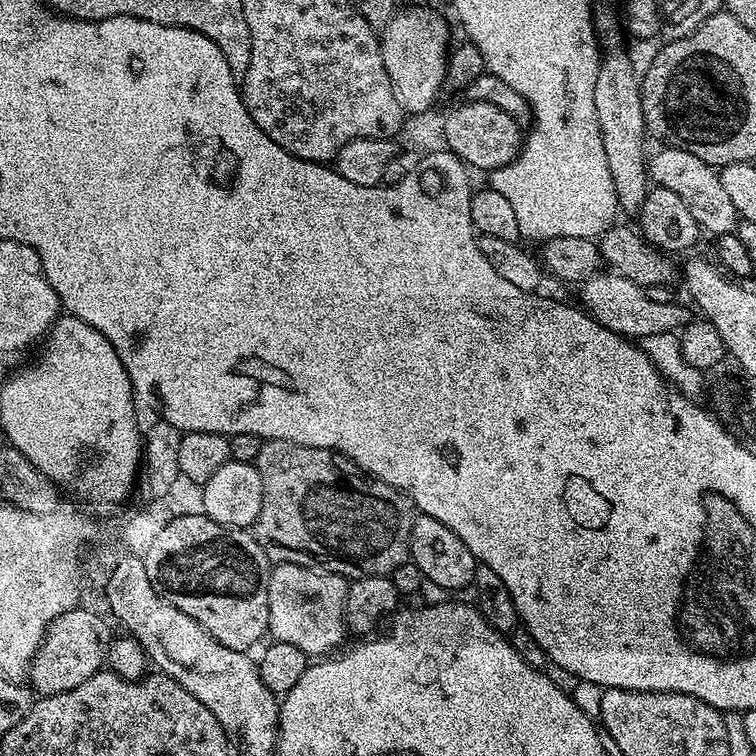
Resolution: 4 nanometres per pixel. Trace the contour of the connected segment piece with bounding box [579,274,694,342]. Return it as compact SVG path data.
M597 274L583 281L579 303L606 330L627 336L633 342L643 342L650 334L679 333L692 323L694 312L691 307L683 308L679 302L650 302L647 291L634 282L615 274L604 275Z

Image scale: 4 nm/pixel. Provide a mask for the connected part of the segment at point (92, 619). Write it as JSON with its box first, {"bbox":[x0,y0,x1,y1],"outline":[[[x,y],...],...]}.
{"bbox":[27,606,110,697],"outline":[[[77,606],[71,612],[58,614],[34,654],[27,679],[41,697],[74,690],[74,686],[82,686],[82,682],[105,667],[110,647],[108,628],[98,613],[84,607]]]}

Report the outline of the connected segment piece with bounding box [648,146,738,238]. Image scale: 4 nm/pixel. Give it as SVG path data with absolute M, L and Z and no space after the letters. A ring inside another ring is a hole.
M671 146L661 147L661 152L652 152L648 166L648 175L653 185L674 190L682 202L686 202L686 210L694 214L694 222L709 237L731 236L736 231L738 217L734 201L729 197L722 186L722 178L719 171L711 164L702 162L698 154L690 154L681 148Z

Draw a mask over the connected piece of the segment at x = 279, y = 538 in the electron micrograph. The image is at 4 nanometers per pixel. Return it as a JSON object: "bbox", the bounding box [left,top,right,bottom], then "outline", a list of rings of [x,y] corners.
{"bbox":[254,440,417,580],"outline":[[[266,440],[262,450],[258,450],[255,465],[258,474],[262,474],[262,510],[254,525],[254,535],[269,561],[337,572],[352,580],[363,576],[391,577],[398,566],[409,563],[410,530],[417,513],[405,492],[361,472],[355,462],[330,448]]]}

